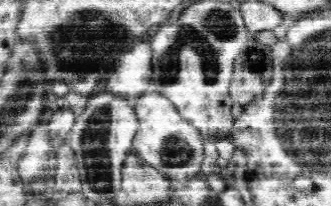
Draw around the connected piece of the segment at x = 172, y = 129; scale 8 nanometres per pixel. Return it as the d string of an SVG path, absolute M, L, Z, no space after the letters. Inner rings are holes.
M157 92L140 95L135 99L133 109L139 119L139 131L132 147L134 154L139 155L143 162L149 163L169 179L189 181L201 169L203 163L203 145L201 139L197 139L197 131L193 131L189 123L181 121L181 114L177 115L177 111L173 111L173 103L169 103L169 99ZM181 137L189 143L187 149L181 149Z

